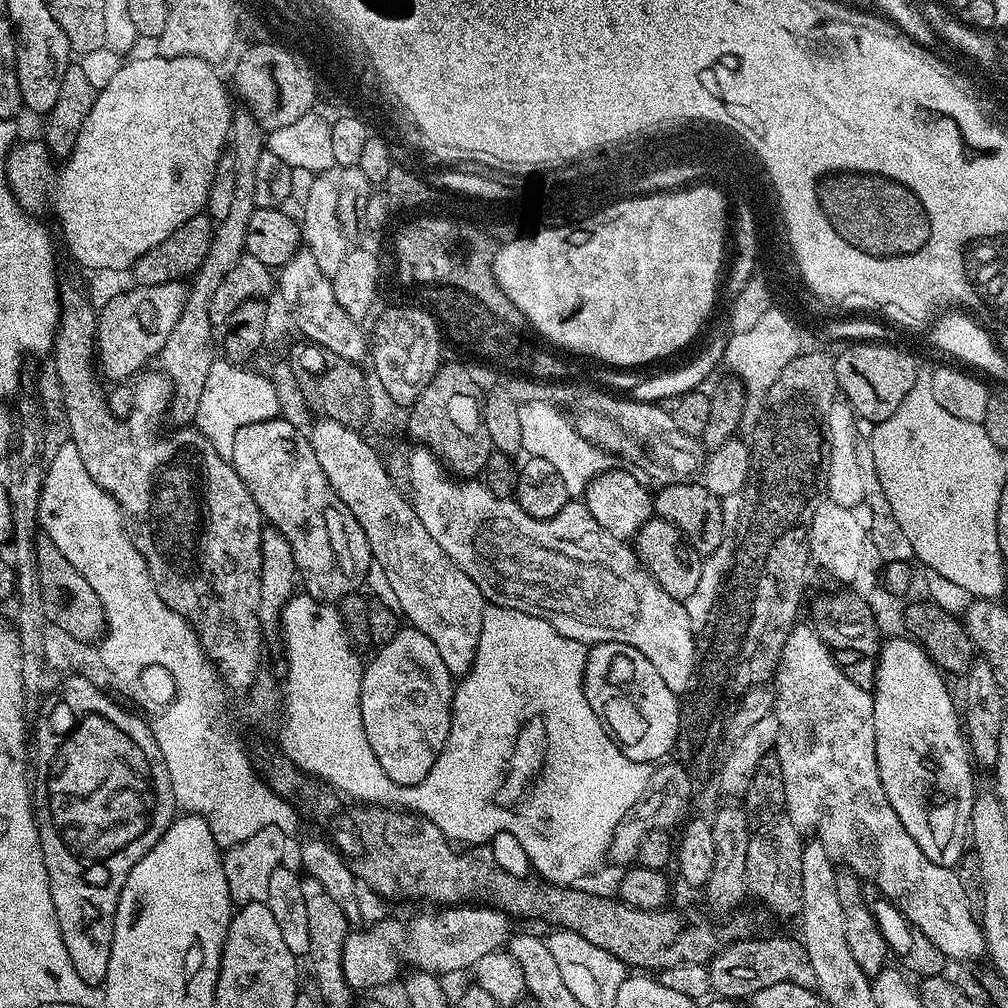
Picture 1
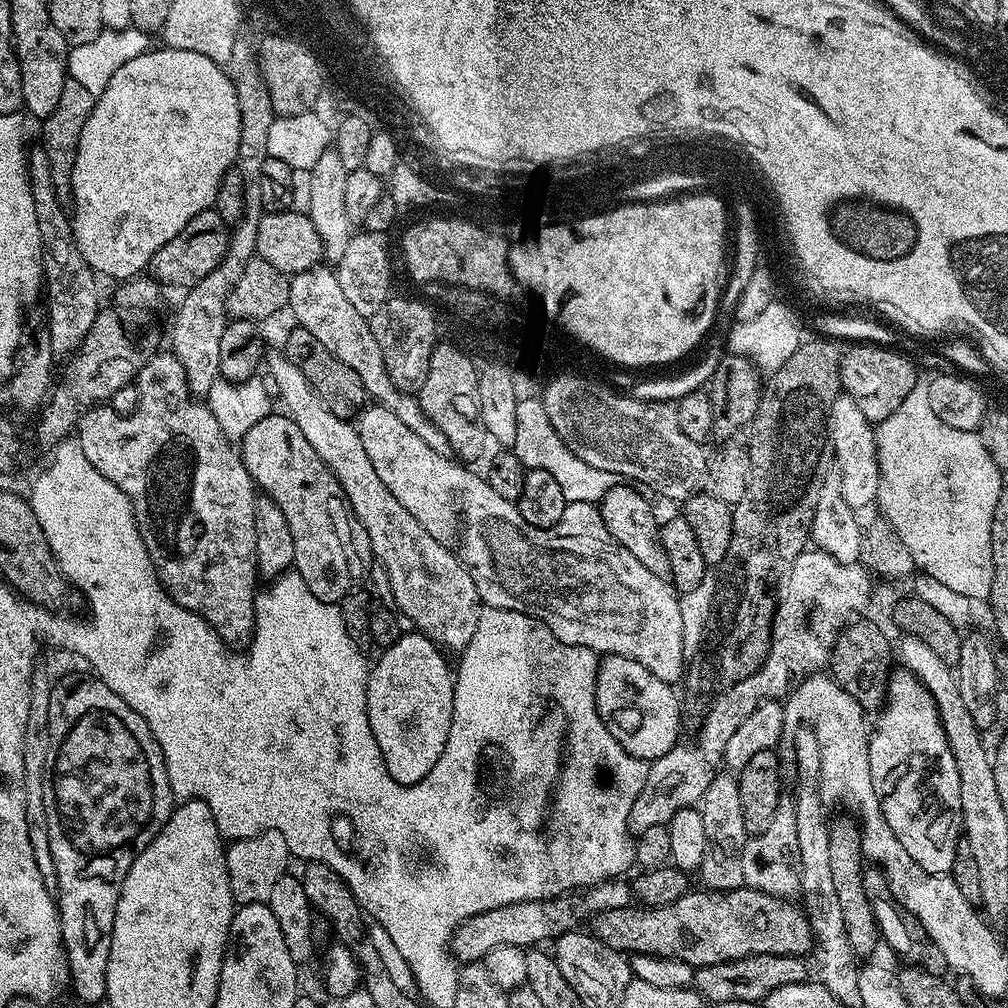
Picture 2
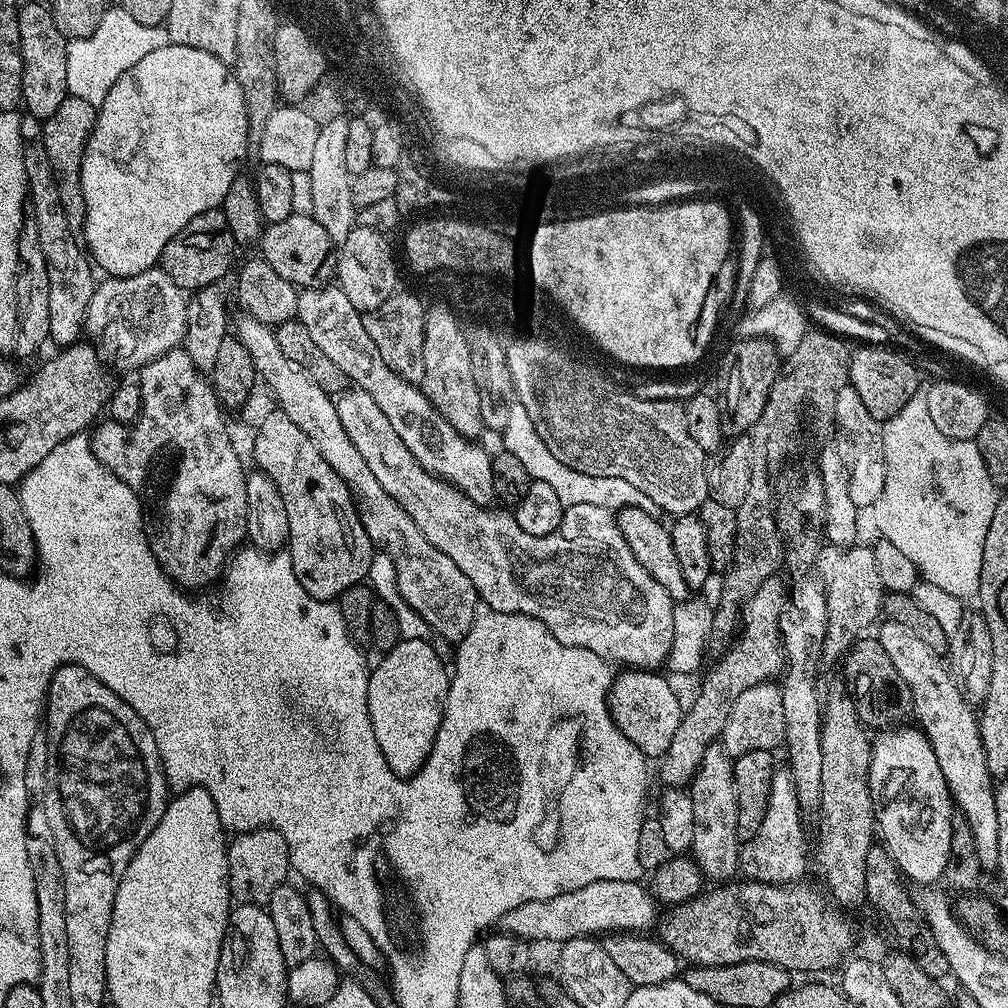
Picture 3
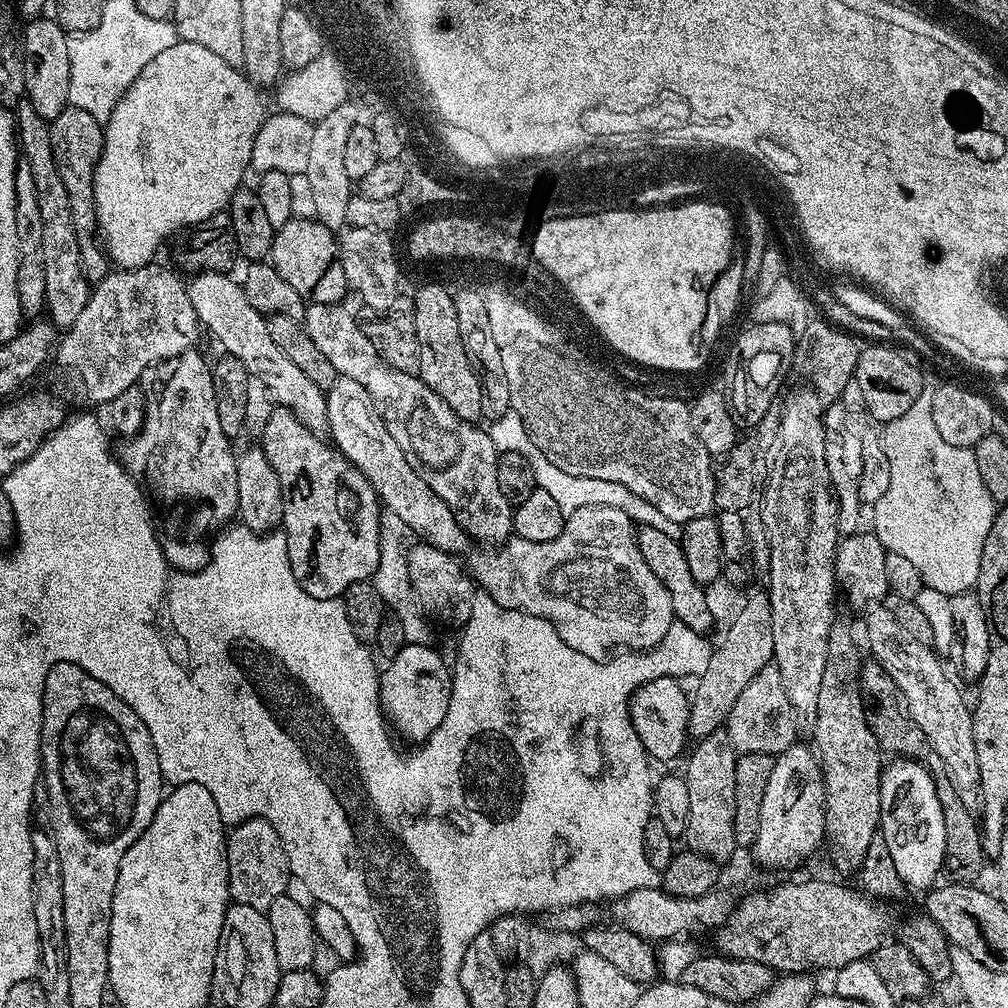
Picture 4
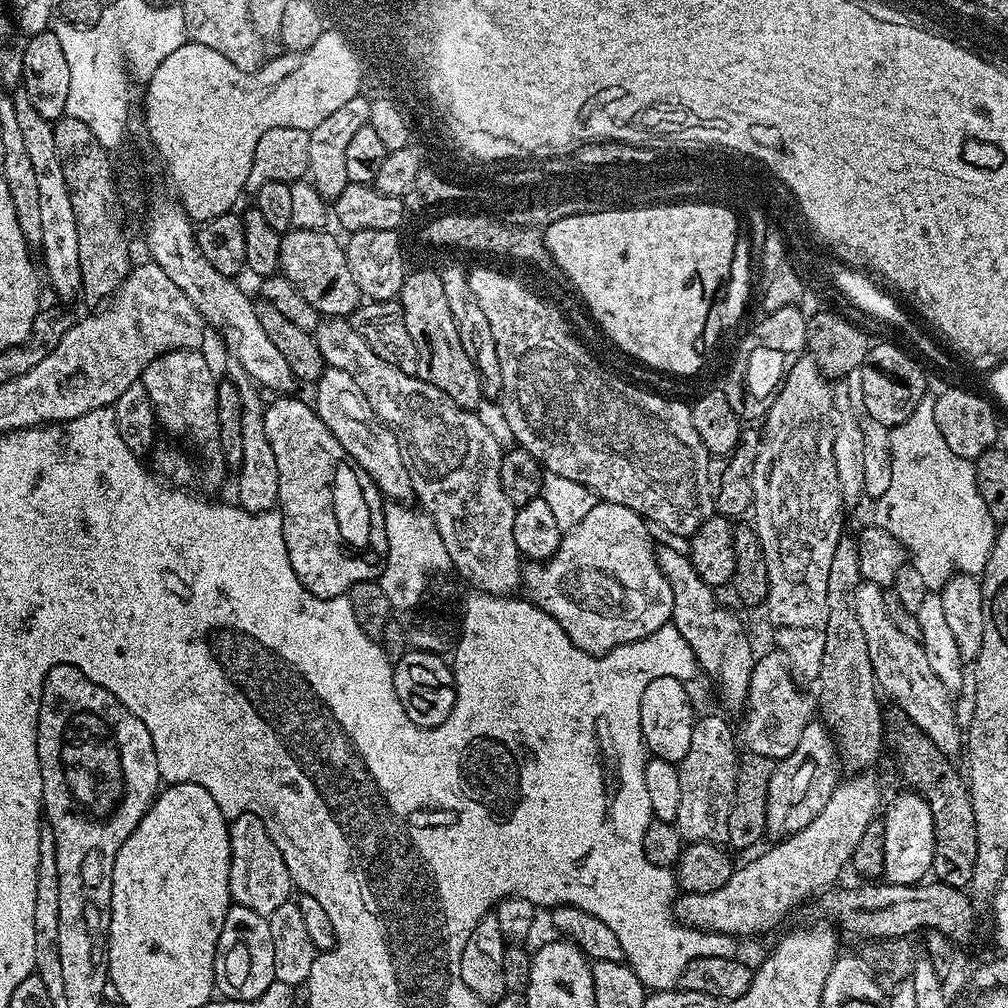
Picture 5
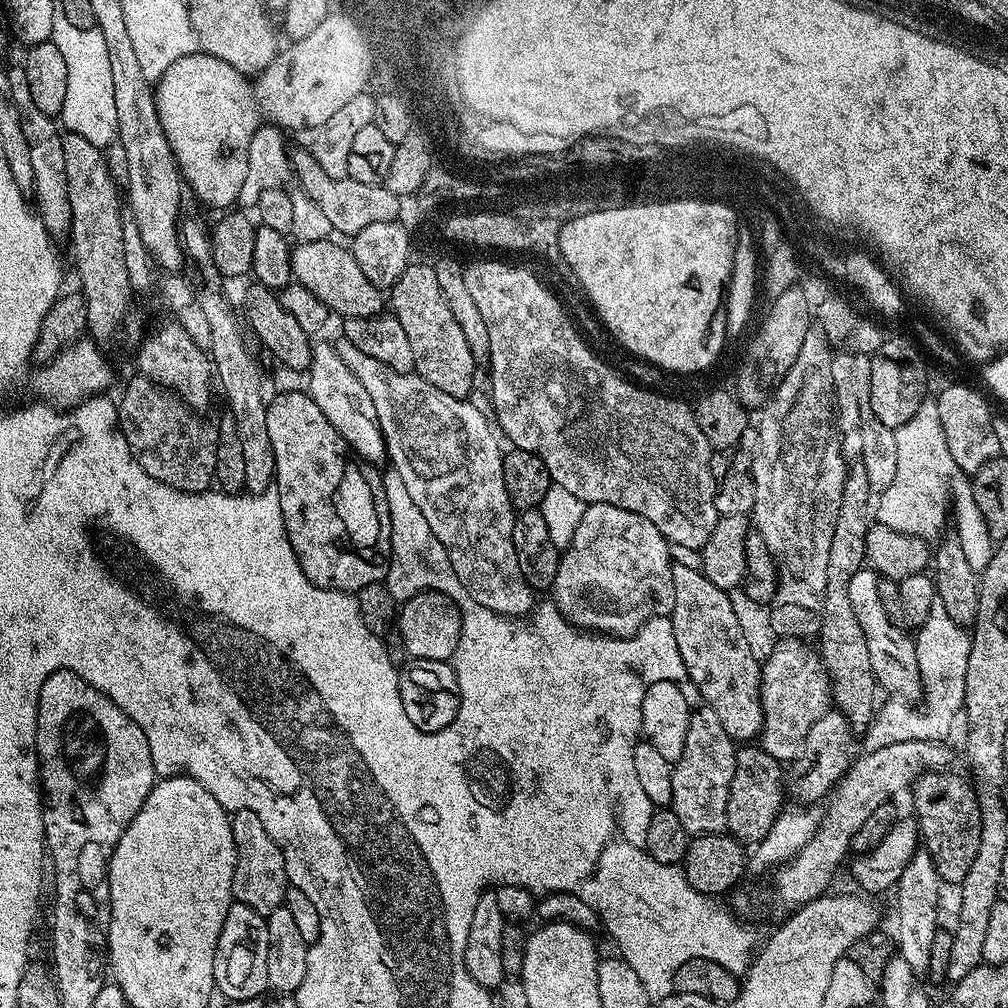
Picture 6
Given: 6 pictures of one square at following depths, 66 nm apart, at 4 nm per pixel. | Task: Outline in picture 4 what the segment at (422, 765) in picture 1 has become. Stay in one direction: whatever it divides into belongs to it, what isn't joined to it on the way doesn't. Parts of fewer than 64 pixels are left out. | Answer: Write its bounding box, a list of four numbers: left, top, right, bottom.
[380,644,452,744]

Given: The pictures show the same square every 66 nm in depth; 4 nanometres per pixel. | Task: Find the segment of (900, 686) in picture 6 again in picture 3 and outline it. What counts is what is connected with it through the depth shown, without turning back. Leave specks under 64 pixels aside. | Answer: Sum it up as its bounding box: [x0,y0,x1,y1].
[878,619,998,870]

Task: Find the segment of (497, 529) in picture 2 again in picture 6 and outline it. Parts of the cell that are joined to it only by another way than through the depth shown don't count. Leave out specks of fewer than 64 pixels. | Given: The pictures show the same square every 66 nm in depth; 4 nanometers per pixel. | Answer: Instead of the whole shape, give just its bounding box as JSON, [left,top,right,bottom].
[306,343,674,636]

